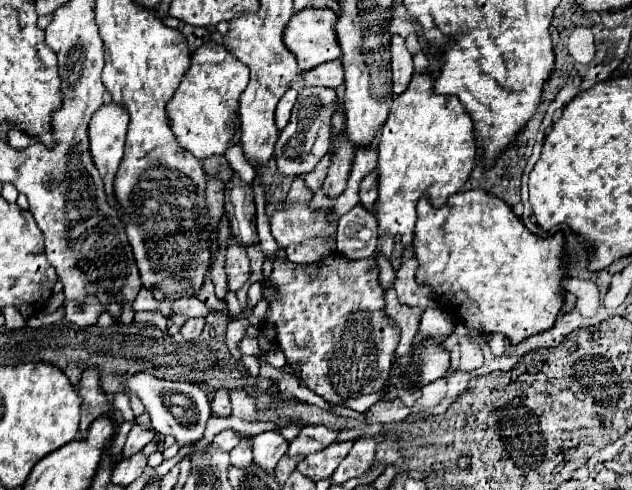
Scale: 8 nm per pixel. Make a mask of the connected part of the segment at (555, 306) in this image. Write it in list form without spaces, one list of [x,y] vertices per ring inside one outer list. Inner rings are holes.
[[[480,189],[456,193],[438,209],[432,207],[426,197],[418,201],[418,221],[414,231],[414,255],[420,261],[416,271],[418,281],[430,285],[444,307],[450,307],[452,311],[456,307],[462,325],[480,333],[502,333],[512,345],[554,327],[564,303],[562,281],[568,277],[564,247],[564,235],[554,233],[540,237],[530,233],[502,199]]]

